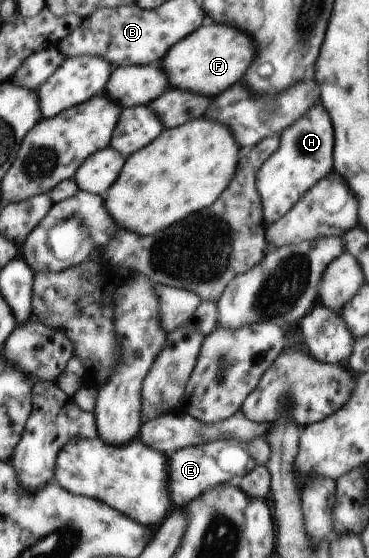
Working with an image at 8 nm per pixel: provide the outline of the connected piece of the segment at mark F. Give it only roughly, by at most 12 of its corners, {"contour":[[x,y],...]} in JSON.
{"contour":[[200,26],[165,53],[170,88],[213,98],[255,50],[231,26]]}

